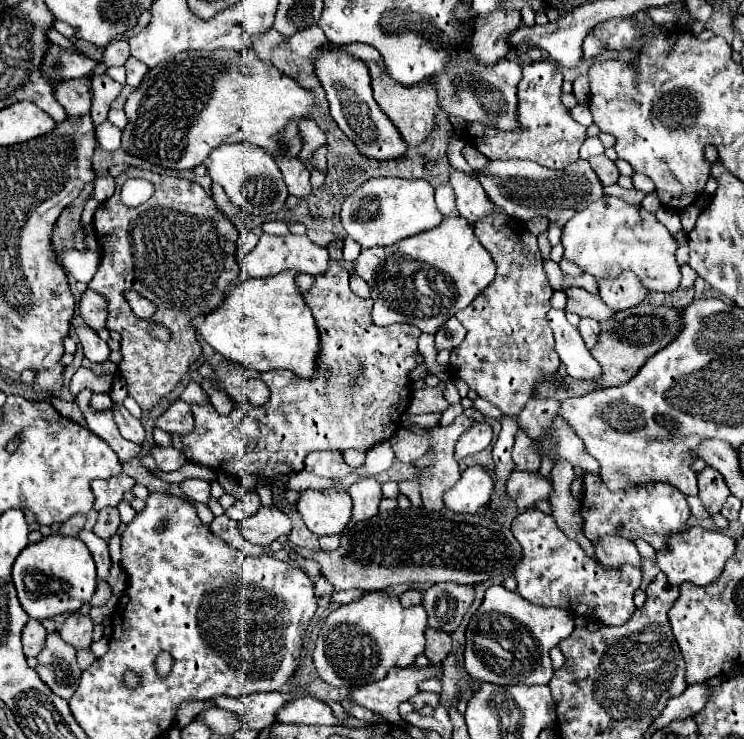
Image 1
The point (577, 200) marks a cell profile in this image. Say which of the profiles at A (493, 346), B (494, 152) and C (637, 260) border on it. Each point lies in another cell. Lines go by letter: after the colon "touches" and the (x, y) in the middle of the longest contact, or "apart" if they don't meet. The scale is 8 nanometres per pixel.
A: touches (511, 217)
B: touches (534, 161)
C: touches (580, 211)

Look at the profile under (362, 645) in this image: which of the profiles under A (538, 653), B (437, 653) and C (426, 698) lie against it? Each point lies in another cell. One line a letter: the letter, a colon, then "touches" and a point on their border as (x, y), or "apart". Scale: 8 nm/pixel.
A: apart
B: touches (425, 639)
C: apart

